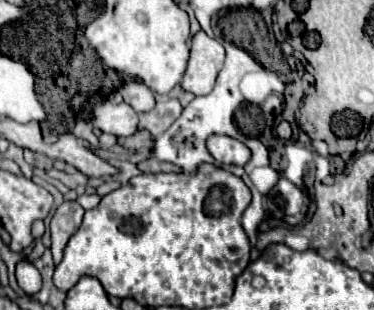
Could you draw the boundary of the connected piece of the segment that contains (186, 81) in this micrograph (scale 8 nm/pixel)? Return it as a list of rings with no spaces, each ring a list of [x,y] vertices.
[[[199,30],[191,40],[191,56],[185,76],[181,80],[181,88],[193,92],[195,96],[209,94],[213,90],[223,60],[225,60],[223,46],[215,38]]]

